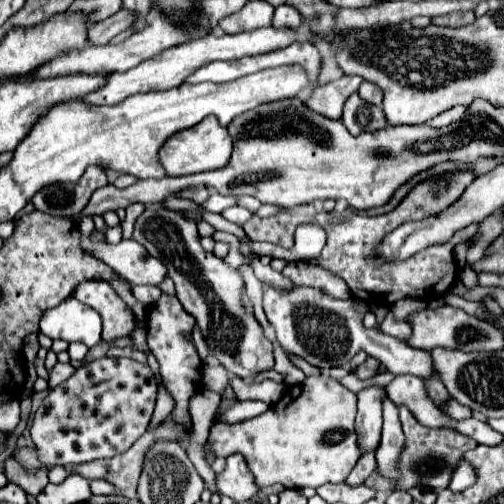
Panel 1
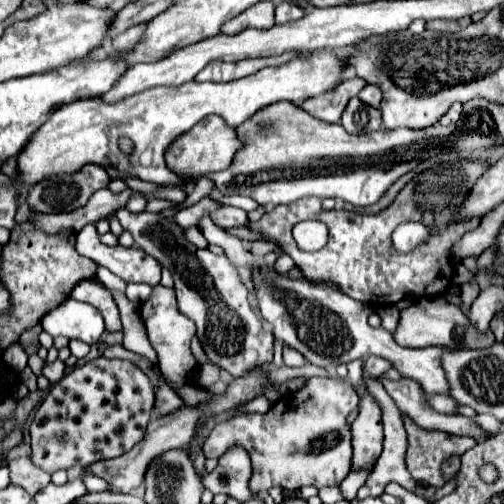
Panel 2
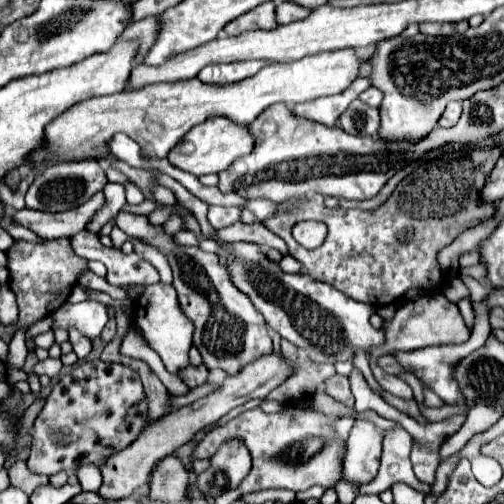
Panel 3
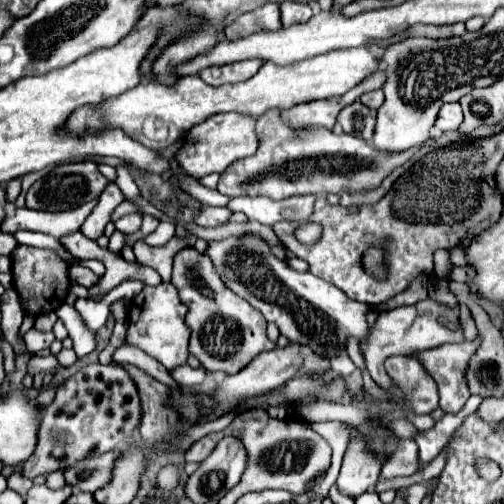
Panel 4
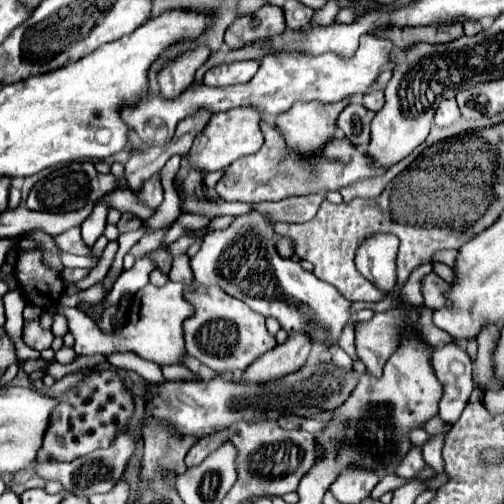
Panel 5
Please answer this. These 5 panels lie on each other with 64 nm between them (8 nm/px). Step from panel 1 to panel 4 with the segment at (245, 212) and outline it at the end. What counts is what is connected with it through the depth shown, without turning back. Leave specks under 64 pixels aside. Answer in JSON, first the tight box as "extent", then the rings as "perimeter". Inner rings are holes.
{"extent":[196,206,232,226],"perimeter":[[[206,206],[198,216],[196,216],[196,224],[198,226],[220,226],[220,224],[226,224],[232,216],[232,210],[228,208],[210,208]]]}

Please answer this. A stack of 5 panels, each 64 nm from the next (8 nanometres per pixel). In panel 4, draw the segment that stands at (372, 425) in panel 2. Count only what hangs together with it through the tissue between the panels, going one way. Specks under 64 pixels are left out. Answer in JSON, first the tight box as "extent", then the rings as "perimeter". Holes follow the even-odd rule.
{"extent":[336,434,380,496],"perimeter":[[[364,434],[354,436],[344,454],[342,470],[336,480],[338,488],[348,496],[360,496],[376,486],[380,476],[380,458],[370,450]]]}

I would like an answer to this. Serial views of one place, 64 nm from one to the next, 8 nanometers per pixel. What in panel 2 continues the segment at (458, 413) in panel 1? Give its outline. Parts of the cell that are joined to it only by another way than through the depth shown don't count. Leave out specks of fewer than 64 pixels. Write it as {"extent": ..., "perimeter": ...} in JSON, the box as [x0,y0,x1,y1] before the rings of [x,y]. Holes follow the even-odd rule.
{"extent":[430,396,458,414],"perimeter":[[[432,396],[430,404],[442,412],[442,414],[458,414],[458,404],[452,398],[444,398],[444,396]]]}

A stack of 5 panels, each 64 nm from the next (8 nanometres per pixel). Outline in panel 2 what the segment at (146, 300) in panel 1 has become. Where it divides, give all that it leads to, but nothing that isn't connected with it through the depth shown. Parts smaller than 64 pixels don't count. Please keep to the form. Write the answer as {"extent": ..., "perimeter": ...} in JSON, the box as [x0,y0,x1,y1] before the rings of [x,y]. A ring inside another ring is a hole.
{"extent":[126,284,152,304],"perimeter":[[[128,284],[126,296],[128,296],[128,300],[140,304],[140,302],[150,298],[150,292],[152,292],[152,286],[146,286],[146,284]]]}

